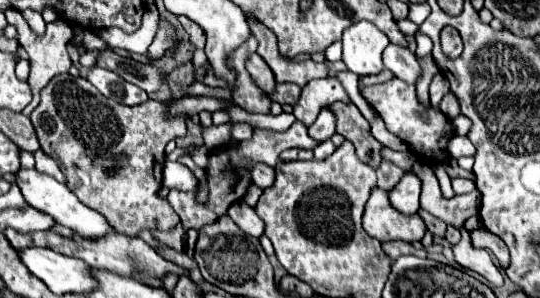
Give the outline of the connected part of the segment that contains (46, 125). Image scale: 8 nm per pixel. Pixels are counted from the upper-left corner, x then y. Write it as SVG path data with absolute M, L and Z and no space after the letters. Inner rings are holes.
M57 76L53 78L43 90L41 90L41 102L39 106L31 112L31 122L33 122L33 128L37 132L37 138L39 138L39 144L41 144L41 150L51 156L61 172L65 174L65 182L69 186L69 190L73 190L73 194L83 202L87 204L89 208L101 212L107 222L113 226L115 232L121 232L121 234L129 234L129 236L137 236L141 230L173 230L175 226L180 222L180 219L175 210L169 206L169 202L165 198L159 196L159 188L161 188L161 180L163 178L163 164L165 164L165 146L169 140L173 138L179 138L179 136L185 136L187 134L187 118L191 118L193 114L199 114L201 110L209 110L209 112L215 112L215 110L223 110L225 108L225 100L217 100L217 98L205 98L205 96L185 96L185 98L179 98L179 100L171 100L171 102L157 102L157 100L147 100L139 106L123 106L123 104L117 104L109 98L105 98L101 92L97 92L97 88L87 80L87 78L73 78L73 76Z

